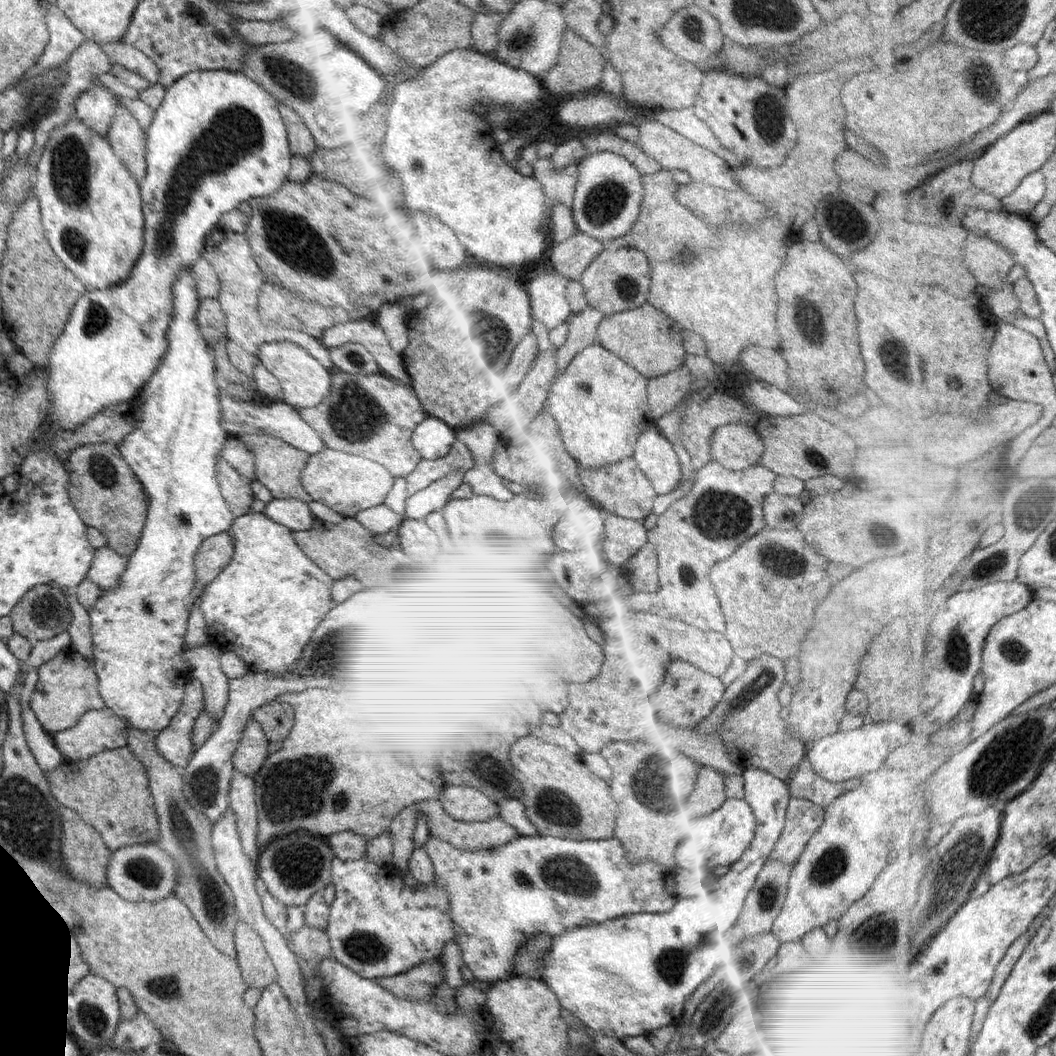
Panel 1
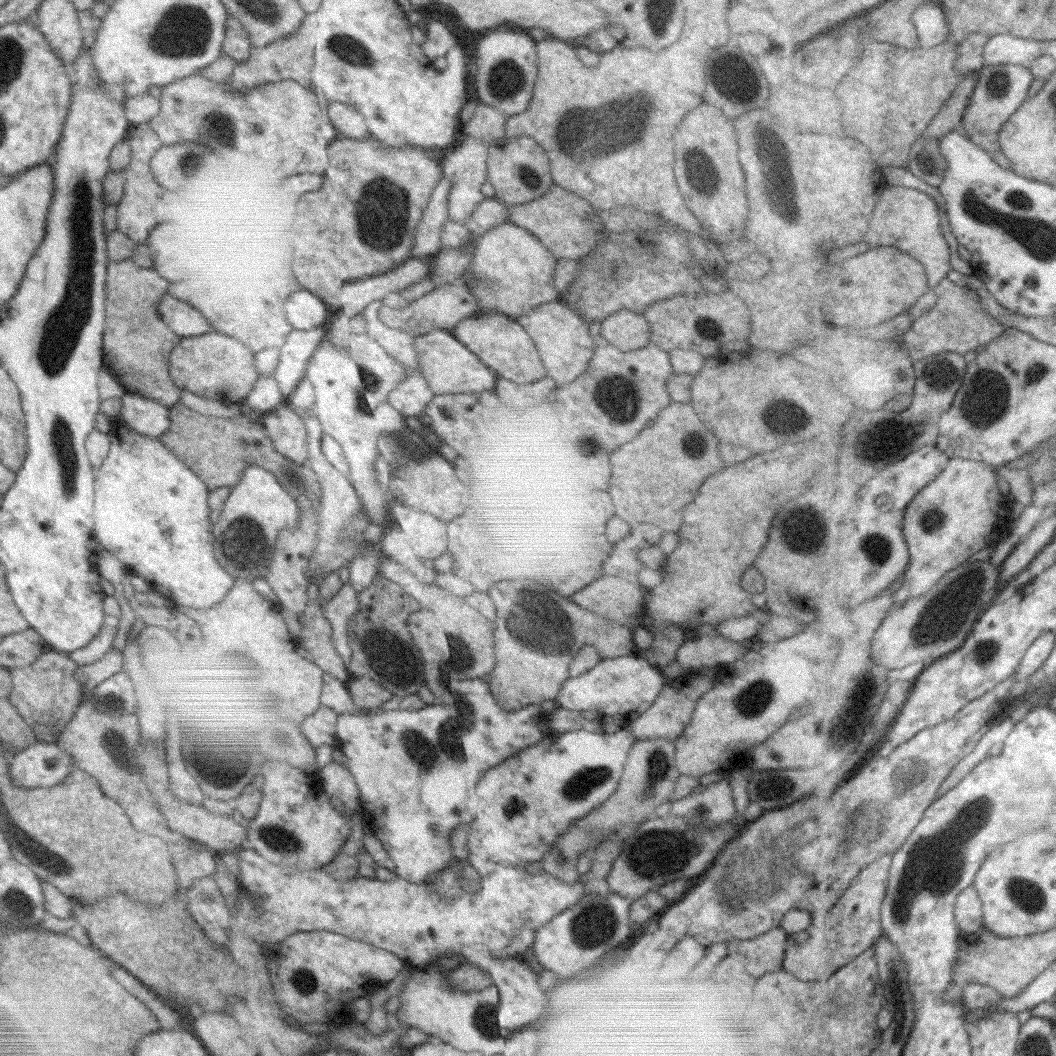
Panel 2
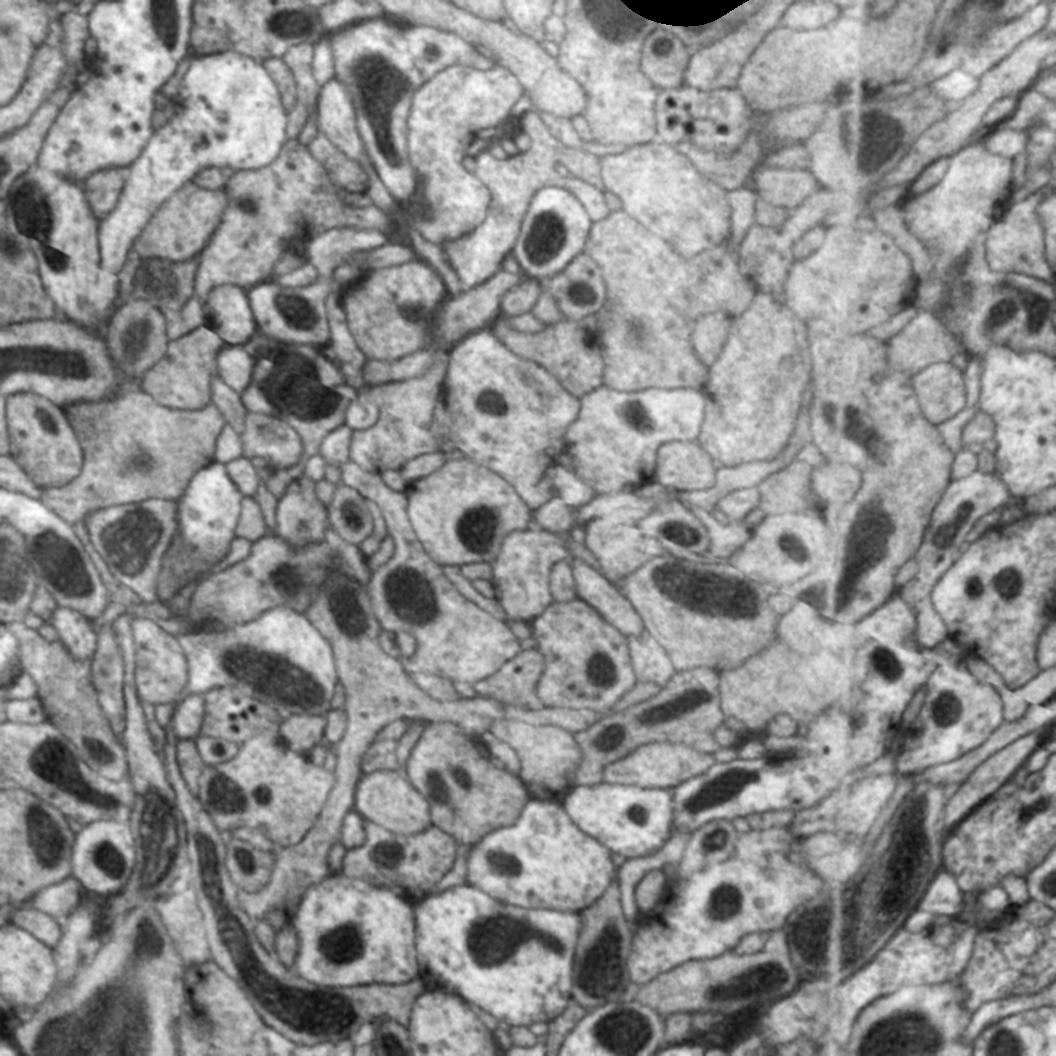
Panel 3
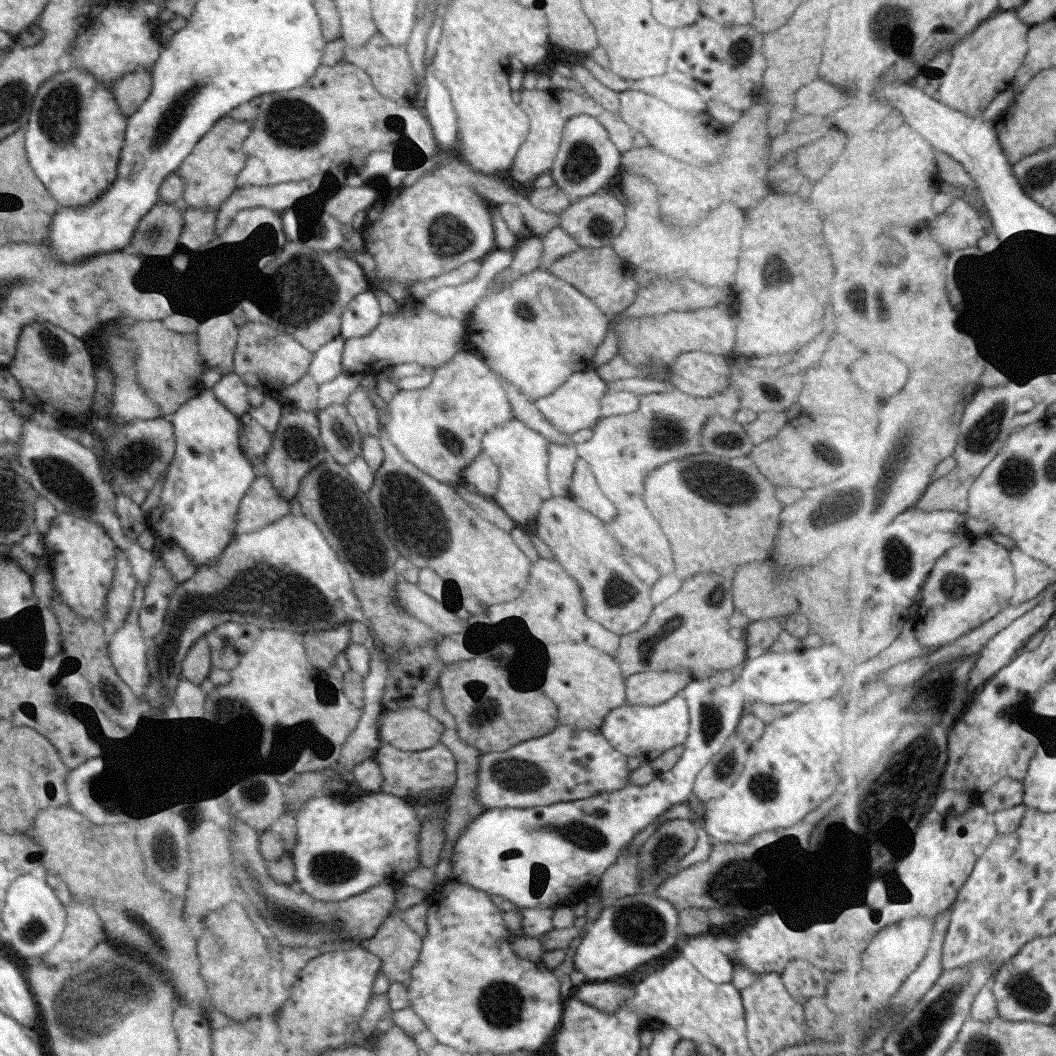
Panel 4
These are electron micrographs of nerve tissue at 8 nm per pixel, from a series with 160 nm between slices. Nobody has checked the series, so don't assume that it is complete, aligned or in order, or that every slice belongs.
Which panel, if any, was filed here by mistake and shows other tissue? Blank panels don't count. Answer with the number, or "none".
none

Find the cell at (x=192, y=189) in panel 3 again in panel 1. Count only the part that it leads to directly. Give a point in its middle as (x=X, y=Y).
(x=231, y=258)

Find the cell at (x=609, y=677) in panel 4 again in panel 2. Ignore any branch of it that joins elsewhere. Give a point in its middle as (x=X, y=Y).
(x=537, y=632)

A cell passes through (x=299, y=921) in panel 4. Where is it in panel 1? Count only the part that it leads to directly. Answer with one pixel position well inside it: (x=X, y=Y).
(x=418, y=985)

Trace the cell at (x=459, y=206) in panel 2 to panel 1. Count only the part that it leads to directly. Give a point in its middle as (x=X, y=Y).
(x=548, y=302)

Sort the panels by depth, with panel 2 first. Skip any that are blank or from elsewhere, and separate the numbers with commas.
2, 1, 4, 3

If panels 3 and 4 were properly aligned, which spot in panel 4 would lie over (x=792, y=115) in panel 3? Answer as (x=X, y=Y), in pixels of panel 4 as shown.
(x=802, y=30)

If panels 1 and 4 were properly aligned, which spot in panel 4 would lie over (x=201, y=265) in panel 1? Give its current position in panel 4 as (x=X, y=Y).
(x=180, y=159)

